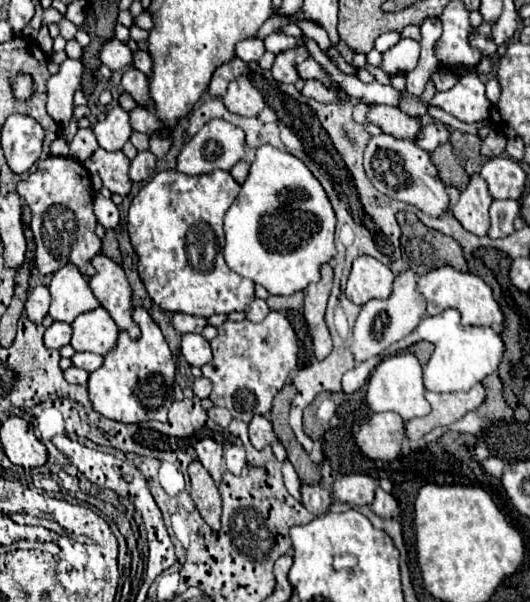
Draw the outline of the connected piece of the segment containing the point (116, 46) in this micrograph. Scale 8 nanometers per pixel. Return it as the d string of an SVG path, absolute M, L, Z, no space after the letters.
M113 38L111 42L107 42L103 46L101 60L111 70L123 70L125 66L131 64L131 50L129 50L129 46L125 42L119 42L117 38Z

